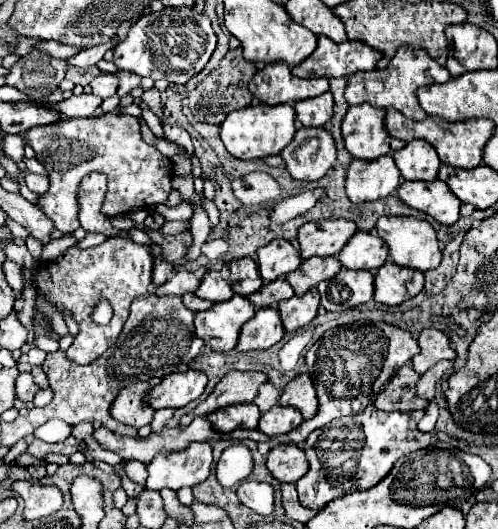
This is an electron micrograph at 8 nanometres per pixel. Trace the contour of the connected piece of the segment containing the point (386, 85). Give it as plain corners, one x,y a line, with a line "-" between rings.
400,47
394,55
394,59
388,63
386,69
374,69
374,71
360,71
348,79
346,87
346,101
350,105
360,105
360,103
370,103
372,107
396,107
400,113
404,113
412,121
424,121
428,115
420,107
416,91
422,85
432,85
432,83
446,83
450,79
450,73
446,67
440,67
434,59
428,57
424,49
416,47

